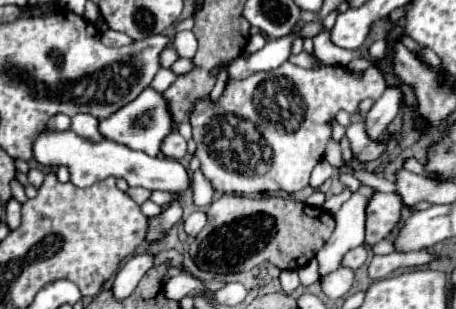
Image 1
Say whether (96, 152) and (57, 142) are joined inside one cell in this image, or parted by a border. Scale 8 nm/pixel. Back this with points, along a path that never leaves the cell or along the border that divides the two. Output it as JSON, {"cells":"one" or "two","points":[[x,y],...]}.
{"cells":"one","points":[[77,150]]}

